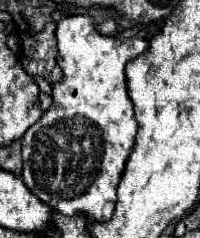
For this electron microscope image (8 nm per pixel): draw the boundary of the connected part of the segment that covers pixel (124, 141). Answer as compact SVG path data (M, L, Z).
M69 16L57 24L57 42L59 42L57 64L61 66L65 78L63 82L53 86L53 104L49 106L49 110L21 138L25 158L21 176L25 186L53 210L67 216L83 212L89 220L107 222L113 216L117 184L123 176L123 168L133 150L135 134L139 128L133 114L133 104L127 96L125 64L143 54L149 48L149 40L147 38L119 40L115 36L103 36L95 26L93 16Z

